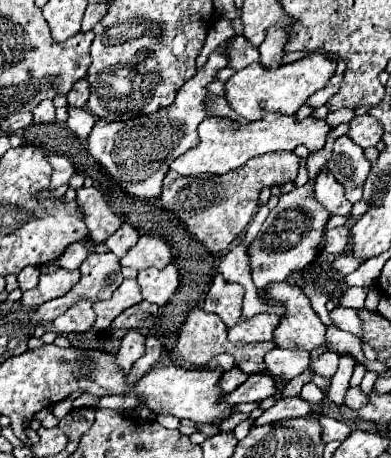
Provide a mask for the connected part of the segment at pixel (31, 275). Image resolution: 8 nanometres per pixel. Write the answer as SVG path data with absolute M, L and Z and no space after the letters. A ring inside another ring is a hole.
M28 267L28 269L22 269L22 273L18 275L18 285L22 291L28 291L32 287L38 285L38 275L40 275L40 269L34 269L34 267Z

